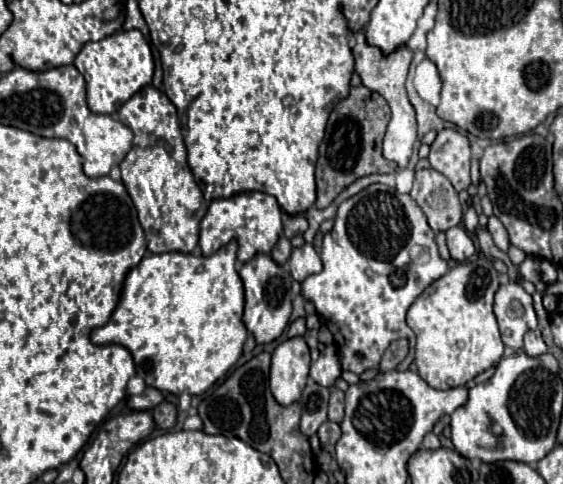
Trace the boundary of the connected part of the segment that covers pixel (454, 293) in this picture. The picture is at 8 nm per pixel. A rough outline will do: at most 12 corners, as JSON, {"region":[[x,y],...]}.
{"region":[[479,255],[409,307],[415,365],[461,387],[503,357]]}

